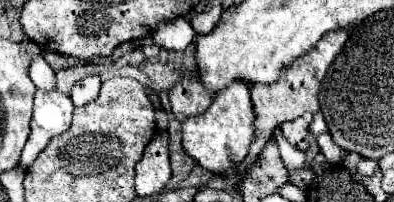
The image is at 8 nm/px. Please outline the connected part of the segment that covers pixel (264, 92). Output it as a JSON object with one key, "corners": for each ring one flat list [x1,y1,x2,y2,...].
{"corners":[[344,30,342,32,330,32,312,48,312,52,298,58,294,62,294,66,290,66,286,72,282,72,282,76,276,84,270,84,270,86,254,84,250,88,254,110,256,110,256,140,252,142,246,160,238,166,238,172,244,172,252,164,252,160,256,158,254,154,258,154,264,148,266,138,270,136,274,126,280,126,280,122,296,120,304,112,316,112,318,110,318,82,324,78,324,72,328,70,332,60,338,56,338,52,342,52,346,40,348,40,348,32,344,32]]}

